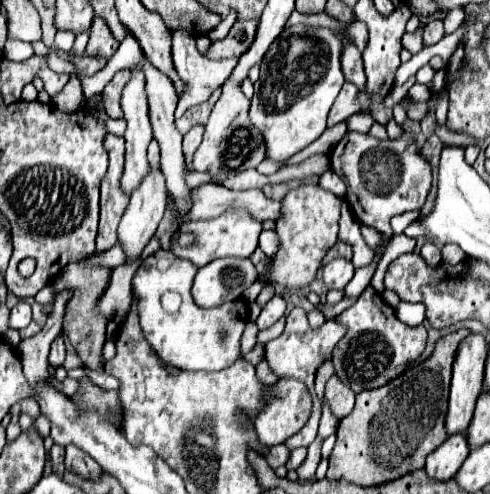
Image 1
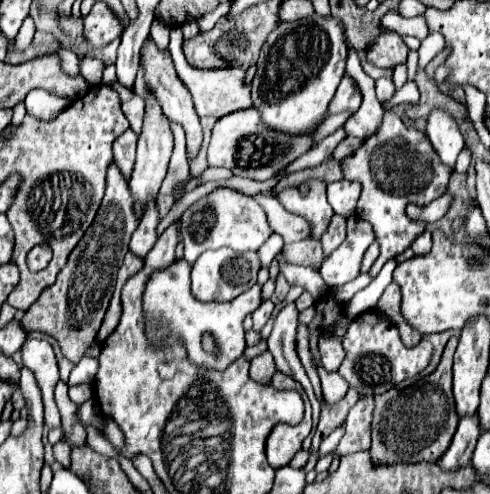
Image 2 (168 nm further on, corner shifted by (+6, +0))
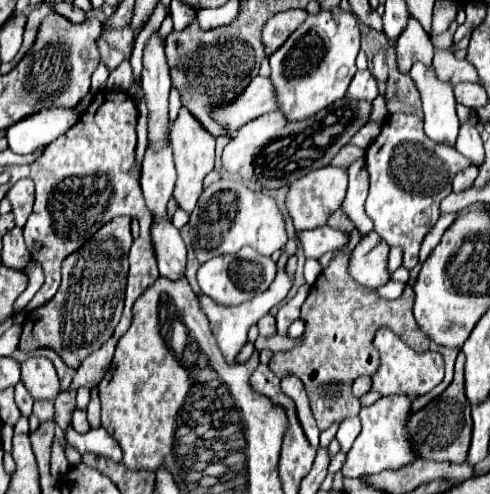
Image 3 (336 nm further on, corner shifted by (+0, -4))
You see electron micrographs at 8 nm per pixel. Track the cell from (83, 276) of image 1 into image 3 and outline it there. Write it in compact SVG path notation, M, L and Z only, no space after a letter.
M122 216L102 226L82 250L70 254L62 264L62 284L56 296L48 304L26 314L20 350L34 352L38 348L50 348L70 368L78 368L88 354L98 350L114 334L122 316L130 246L130 218Z

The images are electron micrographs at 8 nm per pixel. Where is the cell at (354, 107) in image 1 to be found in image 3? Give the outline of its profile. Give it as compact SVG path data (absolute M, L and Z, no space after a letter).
M370 70L354 74L346 96L350 96L352 100L370 100L370 102L378 96L378 86L376 86L376 80L370 74Z

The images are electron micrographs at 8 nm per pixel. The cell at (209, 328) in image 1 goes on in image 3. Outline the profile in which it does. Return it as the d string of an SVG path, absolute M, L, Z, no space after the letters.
M284 268L284 274L282 274L282 276L280 276L280 270L278 270L276 280L270 284L270 288L268 288L266 292L258 294L256 298L252 298L252 300L248 300L248 302L242 302L240 306L220 306L220 304L216 304L214 300L210 300L208 296L200 296L202 310L206 312L206 316L208 316L208 320L210 320L210 330L212 330L212 334L214 334L214 338L218 340L218 346L220 346L220 350L222 350L222 354L224 354L224 358L226 358L228 364L234 362L236 354L238 354L240 348L246 344L250 326L256 324L262 316L266 316L266 314L270 312L272 306L280 304L280 302L288 296L288 292L290 292L290 288L292 288L292 282L294 282L294 278L286 272L286 268Z

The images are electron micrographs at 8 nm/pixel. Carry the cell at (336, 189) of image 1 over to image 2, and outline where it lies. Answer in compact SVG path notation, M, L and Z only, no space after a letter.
M338 180L328 184L328 202L340 216L350 216L360 196L360 184L350 180Z

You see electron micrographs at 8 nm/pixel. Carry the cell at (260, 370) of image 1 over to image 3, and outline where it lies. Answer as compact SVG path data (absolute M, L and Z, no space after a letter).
M340 252L340 254L336 254L330 260L330 264L322 270L322 274L318 276L316 284L312 286L312 290L310 290L310 294L306 298L306 304L302 304L300 318L306 324L302 342L298 346L294 346L292 350L288 350L288 352L276 352L272 356L272 360L270 360L270 370L274 374L278 374L280 378L284 378L284 376L296 376L296 378L302 380L304 390L306 390L308 400L310 400L312 414L314 414L316 424L318 424L320 430L326 430L336 420L344 420L348 416L358 416L360 402L358 402L358 398L352 396L352 384L360 376L372 376L378 370L378 366L380 366L378 350L372 346L374 332L380 326L397 327L397 334L408 336L406 342L416 352L426 352L428 346L430 346L430 338L418 328L418 324L416 324L416 320L412 316L414 290L410 286L404 290L404 294L398 300L384 300L384 298L378 296L376 290L366 288L366 286L360 286L350 276L348 266L350 266L350 252Z

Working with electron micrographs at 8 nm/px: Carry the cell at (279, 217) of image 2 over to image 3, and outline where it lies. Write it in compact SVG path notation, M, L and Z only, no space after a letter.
M320 226L320 228L300 232L300 244L302 244L306 258L316 258L316 260L324 256L326 252L344 250L348 240L350 240L348 234L334 230L330 226Z

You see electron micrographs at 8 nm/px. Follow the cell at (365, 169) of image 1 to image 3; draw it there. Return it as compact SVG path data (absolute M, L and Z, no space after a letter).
M392 114L388 116L388 124L382 128L382 134L370 144L366 150L366 166L370 172L370 194L366 200L366 214L374 222L374 230L388 246L404 248L404 266L414 268L418 264L418 250L424 236L432 230L438 220L440 202L452 190L452 178L456 172L468 168L472 162L466 160L454 146L438 146L432 142L422 128L422 118L416 114Z

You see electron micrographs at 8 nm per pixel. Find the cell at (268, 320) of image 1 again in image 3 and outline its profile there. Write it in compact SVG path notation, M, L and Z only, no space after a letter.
M266 314L264 318L258 320L258 330L260 330L260 336L274 336L276 334L276 320L274 316Z

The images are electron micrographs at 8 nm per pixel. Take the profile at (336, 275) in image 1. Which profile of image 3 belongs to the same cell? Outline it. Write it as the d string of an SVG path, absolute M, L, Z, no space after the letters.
M376 232L366 234L352 250L350 274L354 280L368 288L384 286L390 280L388 250L390 246Z

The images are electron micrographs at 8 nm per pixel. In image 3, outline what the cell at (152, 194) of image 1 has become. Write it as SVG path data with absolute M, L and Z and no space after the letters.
M154 32L144 46L142 56L142 90L146 94L146 104L150 110L148 120L148 140L158 148L158 144L166 142L166 132L170 128L168 120L168 94L170 94L170 74L164 56L164 40L158 32Z

